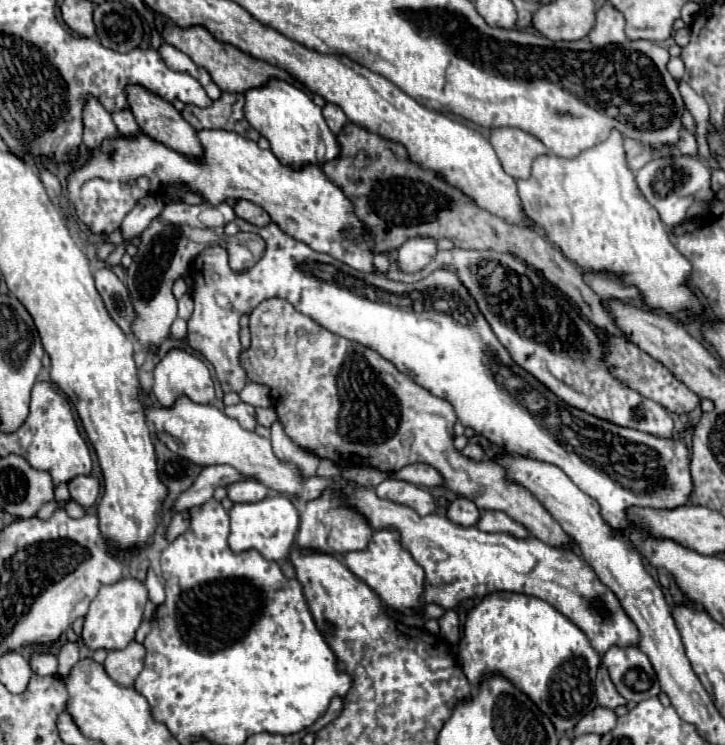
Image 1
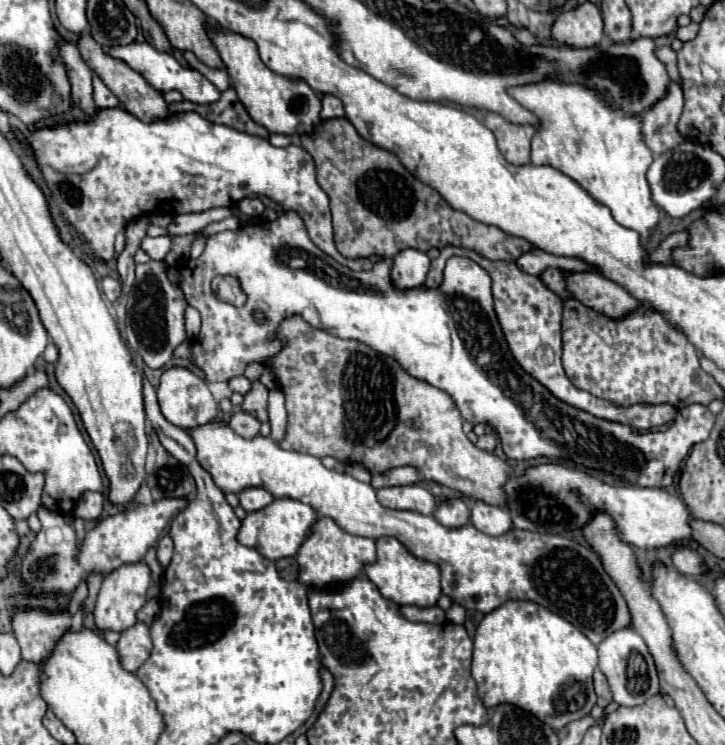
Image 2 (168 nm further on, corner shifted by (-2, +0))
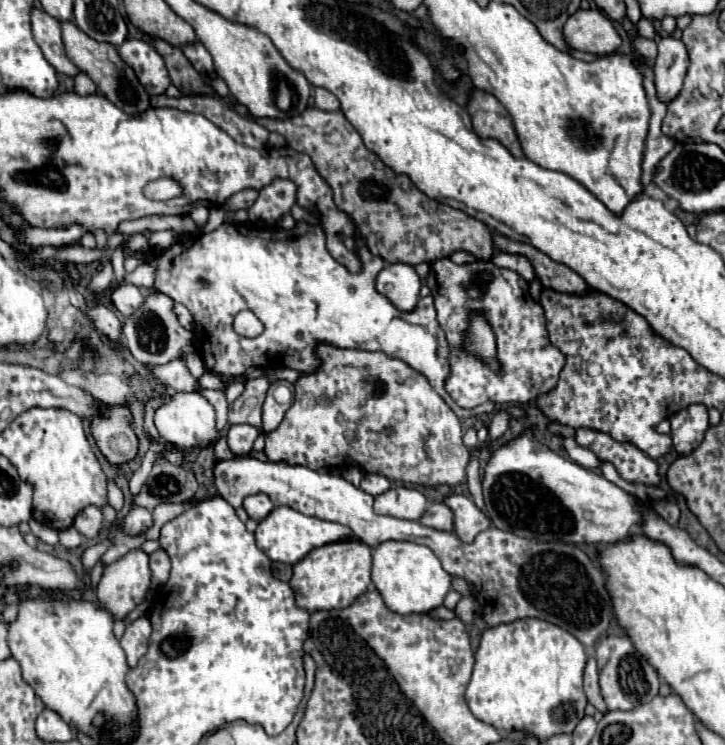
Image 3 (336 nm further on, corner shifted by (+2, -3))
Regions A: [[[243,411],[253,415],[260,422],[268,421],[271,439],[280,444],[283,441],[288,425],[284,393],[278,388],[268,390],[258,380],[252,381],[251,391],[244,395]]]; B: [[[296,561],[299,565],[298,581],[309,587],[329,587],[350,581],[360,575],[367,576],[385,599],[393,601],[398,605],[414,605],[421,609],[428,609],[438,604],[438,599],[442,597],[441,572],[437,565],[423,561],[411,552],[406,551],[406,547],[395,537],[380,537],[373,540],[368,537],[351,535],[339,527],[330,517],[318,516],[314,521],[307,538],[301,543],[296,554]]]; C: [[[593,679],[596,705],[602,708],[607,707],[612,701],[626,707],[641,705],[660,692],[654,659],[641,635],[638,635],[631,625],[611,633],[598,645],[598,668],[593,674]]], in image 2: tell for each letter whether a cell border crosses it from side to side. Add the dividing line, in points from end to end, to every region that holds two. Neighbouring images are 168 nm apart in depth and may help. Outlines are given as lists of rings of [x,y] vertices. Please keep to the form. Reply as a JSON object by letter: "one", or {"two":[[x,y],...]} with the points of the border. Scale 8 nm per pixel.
{"A":{"two":[[269,390],[267,393],[268,420]]},"B":{"two":[[376,540],[374,561],[367,563],[362,568],[363,574]]},"C":{"two":[[597,668],[606,678],[613,700]]}}

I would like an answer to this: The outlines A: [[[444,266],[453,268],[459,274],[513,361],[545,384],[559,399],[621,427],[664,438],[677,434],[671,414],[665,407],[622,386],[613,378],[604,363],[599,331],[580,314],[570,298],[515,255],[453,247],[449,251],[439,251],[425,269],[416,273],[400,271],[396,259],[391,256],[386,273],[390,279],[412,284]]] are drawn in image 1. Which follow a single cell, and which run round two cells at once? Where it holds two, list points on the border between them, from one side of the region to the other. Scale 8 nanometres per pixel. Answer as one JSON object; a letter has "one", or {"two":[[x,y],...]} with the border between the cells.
{"A":"one"}

